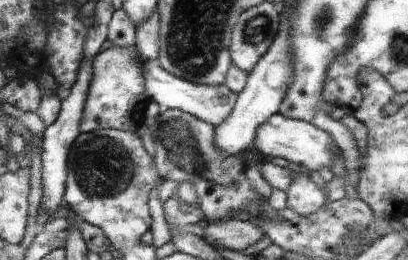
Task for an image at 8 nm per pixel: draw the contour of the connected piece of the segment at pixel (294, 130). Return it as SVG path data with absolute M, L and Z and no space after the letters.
M279 113L270 117L266 125L258 129L253 141L254 147L266 155L284 158L308 170L319 170L331 167L336 158L336 151L332 151L333 140L312 122L286 119Z

